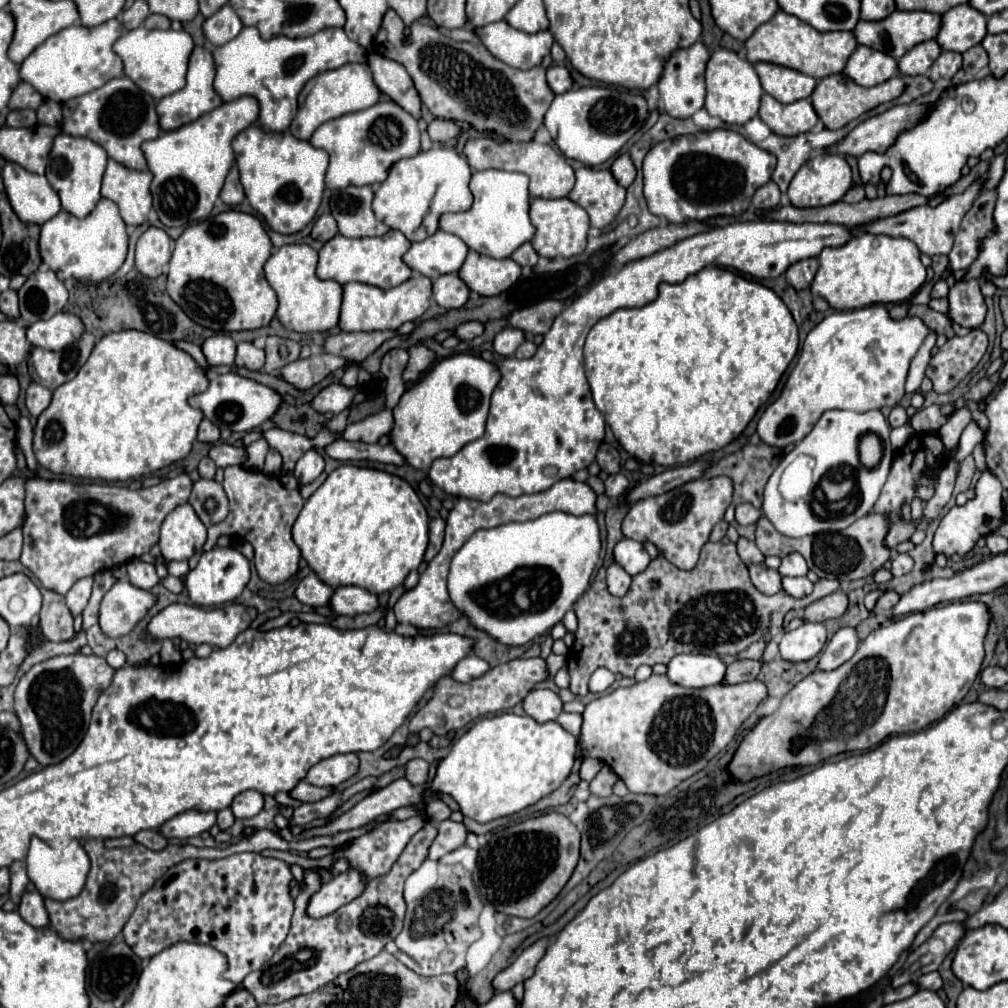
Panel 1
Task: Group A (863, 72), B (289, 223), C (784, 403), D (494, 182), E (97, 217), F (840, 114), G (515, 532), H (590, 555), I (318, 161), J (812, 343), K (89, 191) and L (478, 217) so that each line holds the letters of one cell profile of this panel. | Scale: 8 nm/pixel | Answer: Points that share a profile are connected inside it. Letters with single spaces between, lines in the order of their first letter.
A
B I
C J
D L
E
F
G H
K

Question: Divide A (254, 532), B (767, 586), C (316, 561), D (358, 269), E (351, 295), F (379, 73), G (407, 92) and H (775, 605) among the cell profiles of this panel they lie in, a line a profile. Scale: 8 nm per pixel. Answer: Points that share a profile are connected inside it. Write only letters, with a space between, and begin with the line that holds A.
A
B
C
D
E
F G
H

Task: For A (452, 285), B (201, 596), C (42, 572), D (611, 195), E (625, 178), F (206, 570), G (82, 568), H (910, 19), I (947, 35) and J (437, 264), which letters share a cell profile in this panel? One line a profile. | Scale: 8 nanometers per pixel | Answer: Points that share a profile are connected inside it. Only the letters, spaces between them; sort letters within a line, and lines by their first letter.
A
B F
C G
D
E
H
I
J

